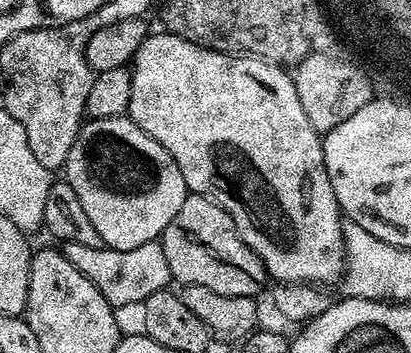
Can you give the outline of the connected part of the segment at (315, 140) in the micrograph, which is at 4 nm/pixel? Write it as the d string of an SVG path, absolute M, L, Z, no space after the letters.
M167 32L149 33L145 42L138 48L137 54L130 62L132 83L130 84L130 104L127 117L132 119L142 132L154 136L170 156L174 156L174 164L182 172L189 191L211 198L234 220L234 228L240 234L240 239L262 260L269 279L280 284L321 284L320 282L339 283L344 277L344 224L342 211L334 196L334 188L330 184L330 176L324 163L324 144L321 131L310 124L306 111L302 109L302 100L298 100L298 88L293 75L283 66L266 62L262 58L223 54L217 50L208 50L186 38Z

